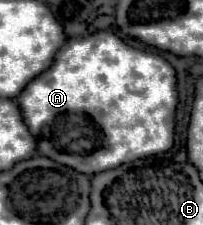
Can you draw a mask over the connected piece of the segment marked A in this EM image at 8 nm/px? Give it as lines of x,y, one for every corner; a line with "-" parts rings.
97,31
97,33
93,33
89,37
83,37
83,39
69,39
61,47
61,51
57,53
53,65
45,73
41,73
37,79
33,79
33,83
29,83
29,87
25,87
25,91
19,95
17,103
23,111
23,119
29,125
33,137
39,141
39,153
53,159
53,161
57,161
57,163
61,163
61,165
73,167
75,171
81,171
85,175
101,173
101,171
119,167
121,163
133,163
133,159
145,159
149,155
165,153
175,143
175,111
177,111
179,95
177,95
177,75
175,75
173,65
157,53
127,45
121,37
117,37
115,33
109,33
109,31

